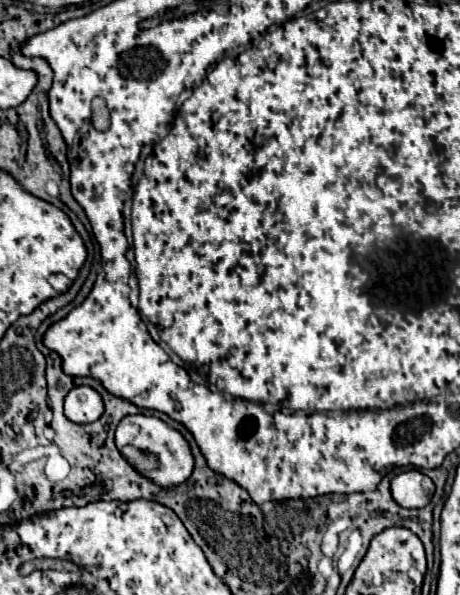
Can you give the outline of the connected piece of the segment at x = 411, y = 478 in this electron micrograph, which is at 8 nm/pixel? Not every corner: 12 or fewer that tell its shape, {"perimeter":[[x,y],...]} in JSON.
{"perimeter":[[418,472],[392,480],[392,496],[402,508],[422,508],[434,482]]}

